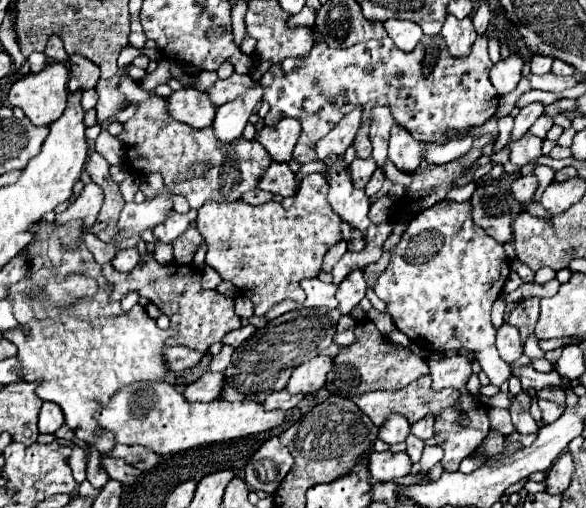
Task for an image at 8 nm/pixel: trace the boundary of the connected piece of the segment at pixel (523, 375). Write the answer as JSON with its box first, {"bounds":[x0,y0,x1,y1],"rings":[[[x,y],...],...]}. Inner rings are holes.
{"bounds":[511,365,561,391],"rings":[[[523,365],[523,367],[513,367],[511,373],[515,377],[519,377],[519,381],[523,383],[523,389],[535,387],[539,391],[539,389],[549,387],[549,385],[561,387],[561,379],[559,379],[559,375],[555,371],[551,371],[551,373],[539,373],[531,365]]]}

